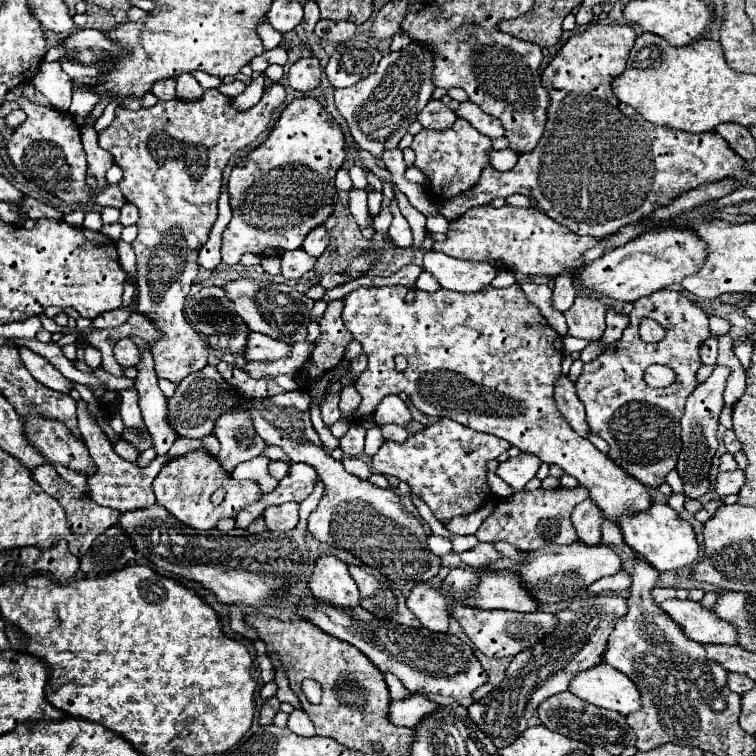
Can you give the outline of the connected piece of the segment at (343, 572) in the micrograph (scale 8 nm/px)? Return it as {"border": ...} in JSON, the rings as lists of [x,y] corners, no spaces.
{"border":[[[320,554],[316,558],[308,586],[320,600],[332,602],[342,608],[354,608],[360,602],[356,582],[348,572],[346,562],[342,562],[334,554]]]}

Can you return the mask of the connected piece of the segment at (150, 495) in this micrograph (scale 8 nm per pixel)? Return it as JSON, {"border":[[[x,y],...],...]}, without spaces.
{"border":[[[84,400],[78,402],[78,428],[80,428],[82,436],[84,436],[84,442],[86,442],[88,450],[90,450],[90,454],[94,456],[94,464],[98,468],[94,474],[90,474],[86,478],[88,490],[90,490],[90,498],[96,504],[100,504],[100,506],[110,506],[110,508],[116,508],[120,512],[136,510],[136,508],[142,508],[142,506],[150,506],[156,500],[154,492],[152,492],[152,482],[154,482],[156,474],[160,472],[160,468],[168,462],[168,458],[166,456],[164,458],[154,458],[154,462],[148,468],[140,468],[140,466],[132,464],[132,462],[122,460],[112,450],[112,444],[108,442],[108,438],[104,436],[100,426],[92,422]]]}

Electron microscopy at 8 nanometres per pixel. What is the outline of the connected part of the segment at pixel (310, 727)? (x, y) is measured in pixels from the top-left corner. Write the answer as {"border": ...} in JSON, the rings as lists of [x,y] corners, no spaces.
{"border":[[[294,710],[288,716],[288,728],[298,736],[316,736],[314,724],[310,722],[310,718],[308,718],[308,714],[304,710]]]}

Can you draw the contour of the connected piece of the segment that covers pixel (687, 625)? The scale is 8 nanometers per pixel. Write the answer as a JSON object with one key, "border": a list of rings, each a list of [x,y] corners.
{"border":[[[674,598],[664,600],[658,606],[682,628],[682,632],[690,640],[698,644],[738,644],[734,626],[730,626],[730,622],[714,618],[712,610],[702,608],[700,602]]]}

